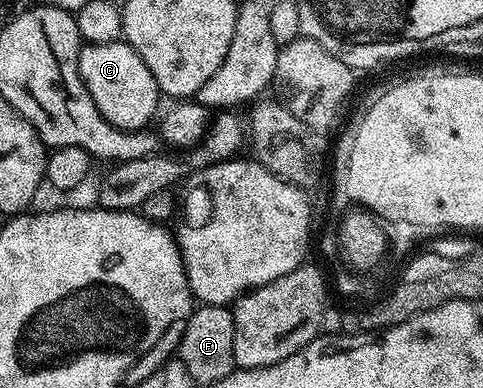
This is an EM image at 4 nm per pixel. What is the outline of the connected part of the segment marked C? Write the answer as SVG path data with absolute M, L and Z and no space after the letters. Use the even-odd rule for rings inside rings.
M122 39L104 44L84 43L79 50L79 73L89 90L91 101L115 128L136 132L139 128L147 128L151 119L156 119L161 101L157 82L153 74L149 74L149 66L145 66L142 58Z

